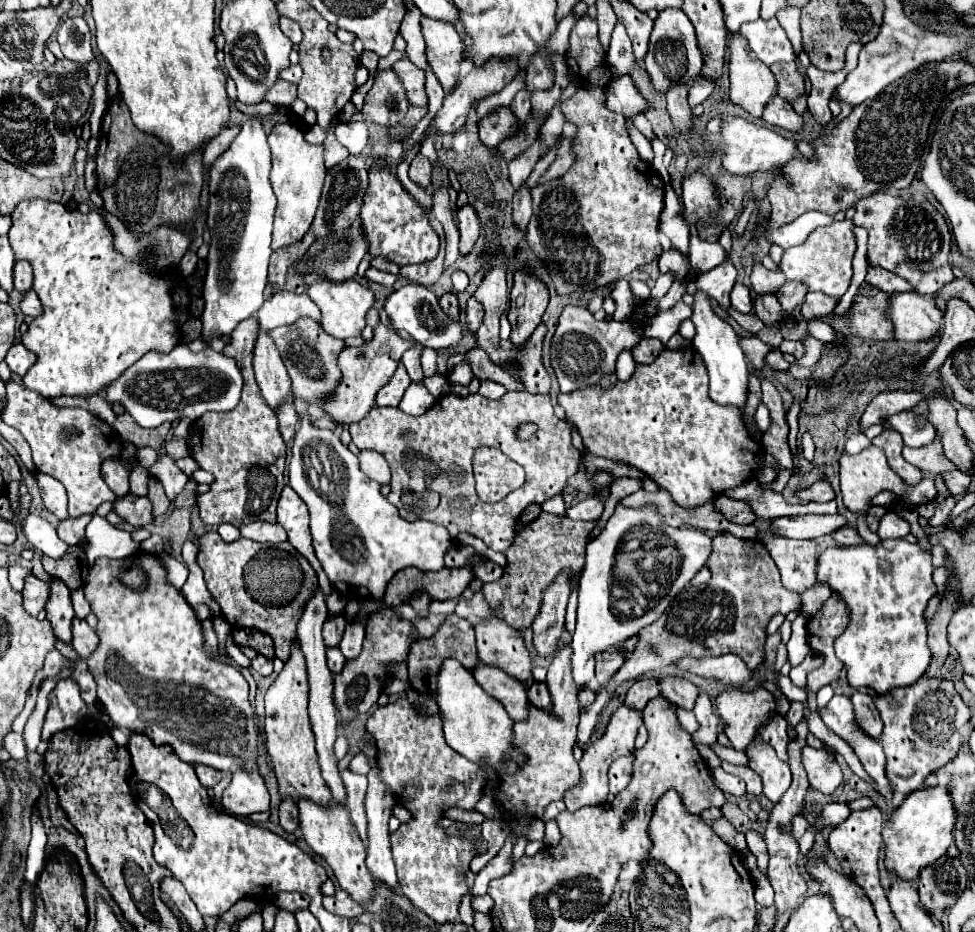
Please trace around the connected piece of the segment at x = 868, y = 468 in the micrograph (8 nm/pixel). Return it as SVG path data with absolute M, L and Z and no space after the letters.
M868 446L866 450L862 450L860 454L852 456L852 454L844 454L840 458L840 478L842 478L842 496L844 496L844 506L850 510L850 512L868 512L870 504L868 500L872 496L876 496L878 492L882 490L888 490L888 492L894 492L900 500L904 502L910 502L912 506L922 506L922 504L928 504L936 498L936 488L934 484L918 484L918 486L908 486L904 484L904 480L894 474L894 470L888 466L886 462L886 456L880 448L876 446Z

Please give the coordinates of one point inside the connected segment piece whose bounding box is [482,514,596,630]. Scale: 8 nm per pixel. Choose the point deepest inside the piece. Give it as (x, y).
(550, 543)

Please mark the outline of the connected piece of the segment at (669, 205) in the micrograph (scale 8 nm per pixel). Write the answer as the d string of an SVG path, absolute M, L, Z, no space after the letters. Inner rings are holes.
M666 184L666 194L664 194L664 210L660 216L660 230L670 238L674 248L682 252L684 256L688 254L688 244L690 244L690 228L688 222L682 216L682 206L672 190L670 184Z

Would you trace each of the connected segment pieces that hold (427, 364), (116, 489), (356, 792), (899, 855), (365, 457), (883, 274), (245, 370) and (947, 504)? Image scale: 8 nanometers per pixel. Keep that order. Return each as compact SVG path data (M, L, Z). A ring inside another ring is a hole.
M422 348L420 362L422 362L422 366L424 366L424 376L432 376L432 374L438 372L438 368L436 368L436 350Z
M108 458L104 464L102 464L102 476L104 476L104 482L108 484L108 488L120 498L120 496L126 496L130 492L130 484L128 484L128 476L130 472L118 464L114 458Z
M346 768L342 772L346 790L348 790L348 802L346 808L350 812L350 818L360 834L360 838L366 838L366 812L364 812L364 796L366 796L366 788L368 788L368 778L354 774L350 768Z
M946 786L922 788L906 796L906 800L892 808L886 816L886 826L882 830L884 838L884 866L888 874L898 880L918 880L920 870L934 864L946 850L954 844L954 822L956 810Z
M362 450L358 454L358 460L360 460L360 470L368 478L372 478L372 480L376 480L380 484L388 484L390 482L388 462L378 452L374 452L374 450Z
M868 266L866 282L870 282L872 286L876 286L876 288L880 288L884 292L898 292L898 290L908 292L908 290L914 290L914 286L908 280L904 280L904 278L892 274L892 272L888 272L888 270L880 268L880 266Z
M250 316L236 326L236 332L230 332L230 342L224 346L224 354L236 358L242 376L244 390L236 408L228 412L208 412L200 416L188 434L190 454L200 464L202 470L208 470L216 476L210 490L198 496L200 518L206 526L214 524L246 524L254 520L276 522L276 504L284 488L284 462L286 462L286 444L278 432L276 414L264 402L260 388L254 380L252 370L252 350L258 336L258 318Z
M949 496L946 500L939 504L935 508L933 517L929 520L929 525L932 527L949 525L950 524L950 513L952 508L955 506L956 501L954 497Z

